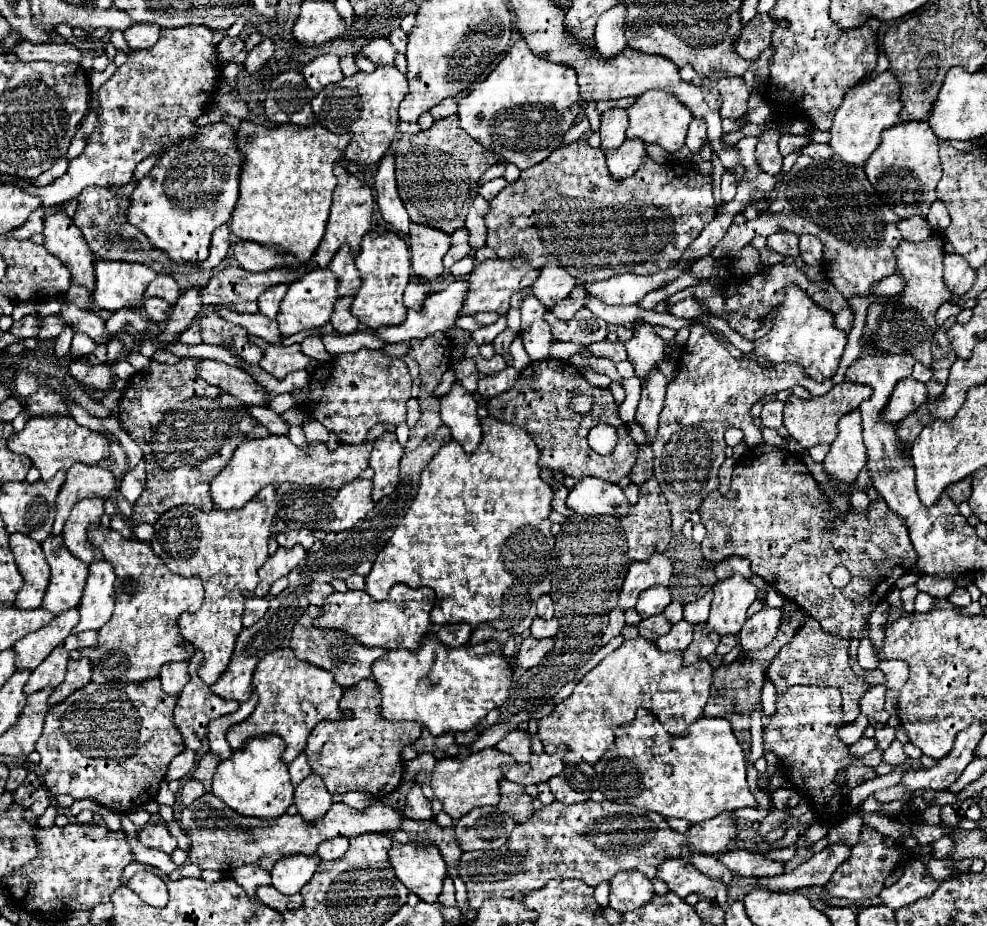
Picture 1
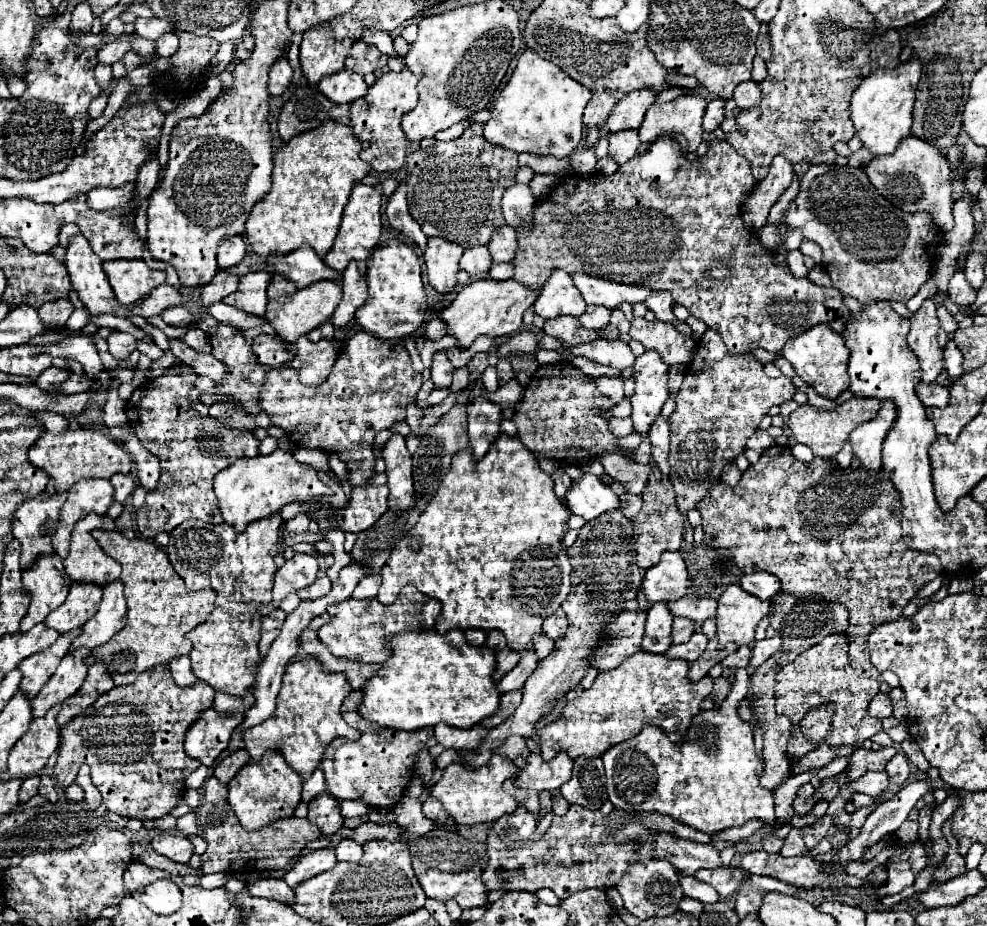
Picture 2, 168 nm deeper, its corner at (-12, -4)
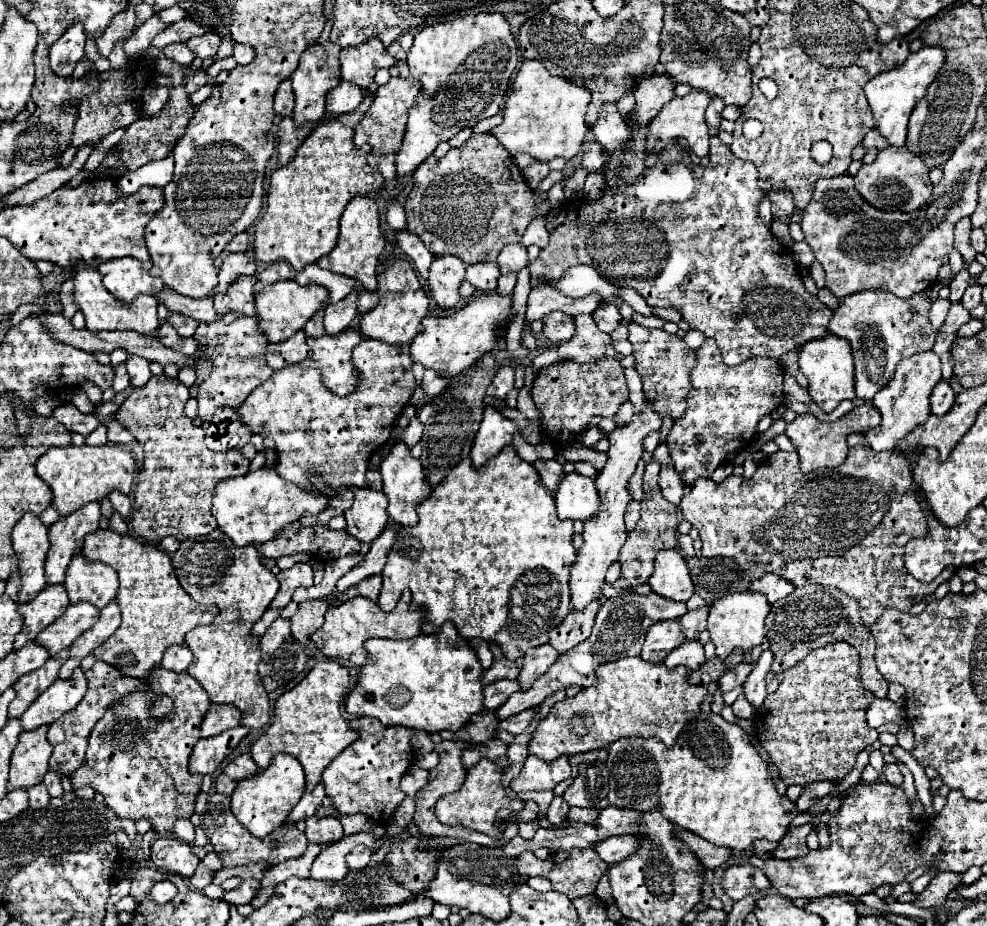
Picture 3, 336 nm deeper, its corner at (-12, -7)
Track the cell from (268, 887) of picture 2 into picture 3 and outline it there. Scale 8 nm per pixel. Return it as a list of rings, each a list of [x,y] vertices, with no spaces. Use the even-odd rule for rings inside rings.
[[[243,880],[237,888],[225,892],[221,896],[221,900],[225,900],[227,904],[249,904],[251,898],[257,894],[259,890],[259,880]]]

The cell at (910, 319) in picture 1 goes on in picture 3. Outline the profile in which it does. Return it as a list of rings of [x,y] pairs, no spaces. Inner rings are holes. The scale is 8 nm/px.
[[[921,352],[901,360],[891,382],[883,390],[879,390],[871,400],[873,406],[881,412],[883,422],[881,426],[865,432],[867,444],[877,452],[893,450],[901,438],[905,438],[915,426],[921,426],[931,414],[929,396],[939,380],[941,380],[941,358],[935,352]]]

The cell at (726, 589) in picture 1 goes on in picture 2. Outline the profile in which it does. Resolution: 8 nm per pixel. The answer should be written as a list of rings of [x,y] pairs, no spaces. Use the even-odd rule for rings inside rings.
[[[729,585],[717,603],[717,635],[719,647],[733,641],[737,645],[749,645],[755,635],[757,623],[767,615],[769,601],[763,601],[739,585]]]

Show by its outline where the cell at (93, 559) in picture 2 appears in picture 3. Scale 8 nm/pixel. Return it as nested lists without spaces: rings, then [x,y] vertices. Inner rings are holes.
[[[83,554],[71,560],[67,570],[65,588],[69,594],[69,602],[91,602],[99,610],[107,606],[119,588],[119,580],[115,570],[101,562],[87,562]]]

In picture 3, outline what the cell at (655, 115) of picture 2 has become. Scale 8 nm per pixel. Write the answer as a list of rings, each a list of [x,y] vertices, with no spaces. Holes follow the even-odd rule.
[[[693,90],[689,92],[687,96],[683,98],[673,98],[649,124],[649,136],[647,136],[647,142],[649,146],[655,144],[655,142],[667,142],[667,140],[677,140],[677,138],[683,138],[687,140],[689,148],[699,156],[707,156],[709,154],[709,128],[705,124],[705,110],[711,102],[711,96],[707,92],[699,92],[699,90]]]

